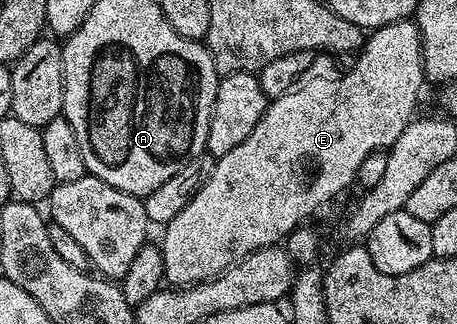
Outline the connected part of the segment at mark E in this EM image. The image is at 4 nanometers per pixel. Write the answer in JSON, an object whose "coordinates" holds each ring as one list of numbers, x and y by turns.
{"coordinates":[[402,19,393,21,384,27,374,28,370,32,369,41,364,42,358,52,357,58,359,60,352,65,351,71,345,72,340,79,315,79,312,83,304,82,288,91,280,99,270,100,267,112,261,117,261,121,257,121,257,125,253,125,253,133,249,133,249,137,245,137,245,141,241,141,241,145,237,145,237,149,229,149,229,153,215,159,215,168,209,173,205,185,201,185,201,189,192,197,189,205,185,205,185,209,181,209,181,213,177,213,177,217,173,217,173,221,165,224,164,231,167,232,163,235,163,243,161,242,164,259,163,278,172,288,191,287,194,283,204,283,207,279,215,279,237,261,249,257,249,253,262,247,282,244,291,231,308,222,307,218,314,211,321,210,330,199,337,198,350,183,356,182,359,166,371,153,389,149,395,144,397,137,401,137,401,133,405,133,405,129,411,124,412,119,416,118,415,102,419,99,419,90,422,89,423,83,425,84,422,37,419,34,417,23,411,19]]}

